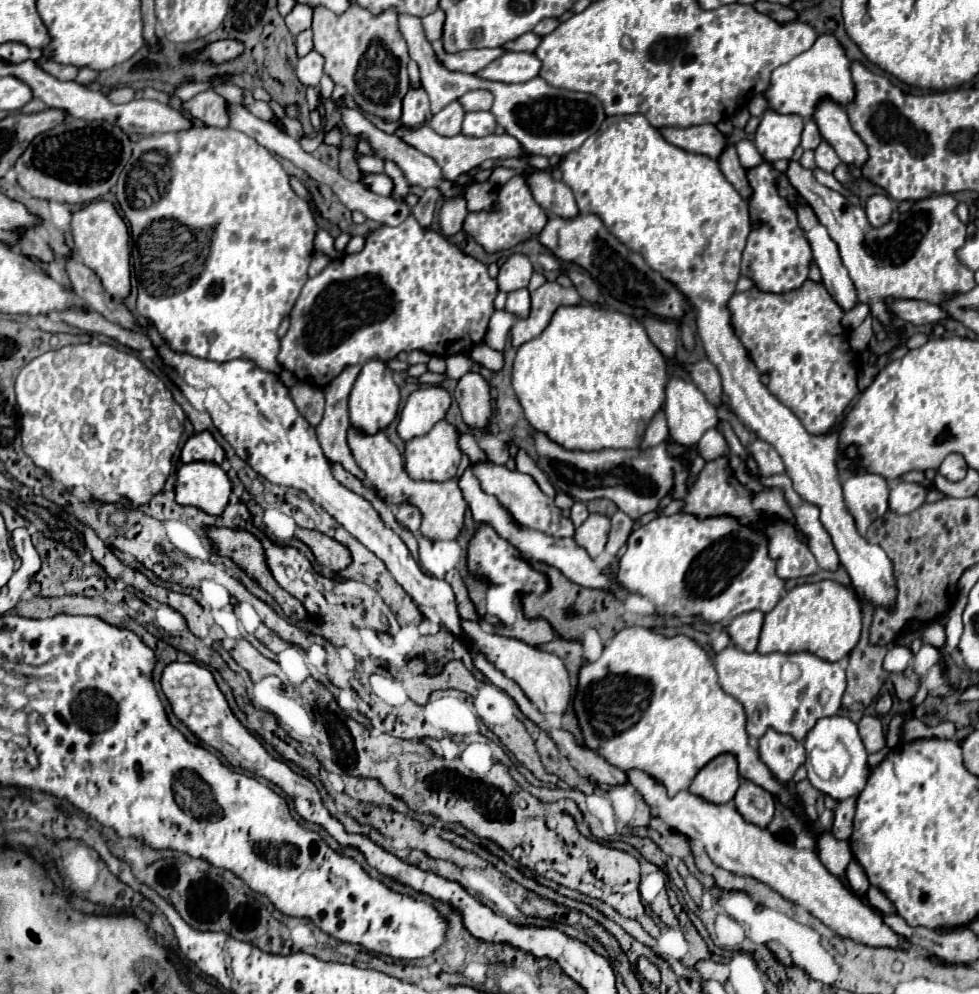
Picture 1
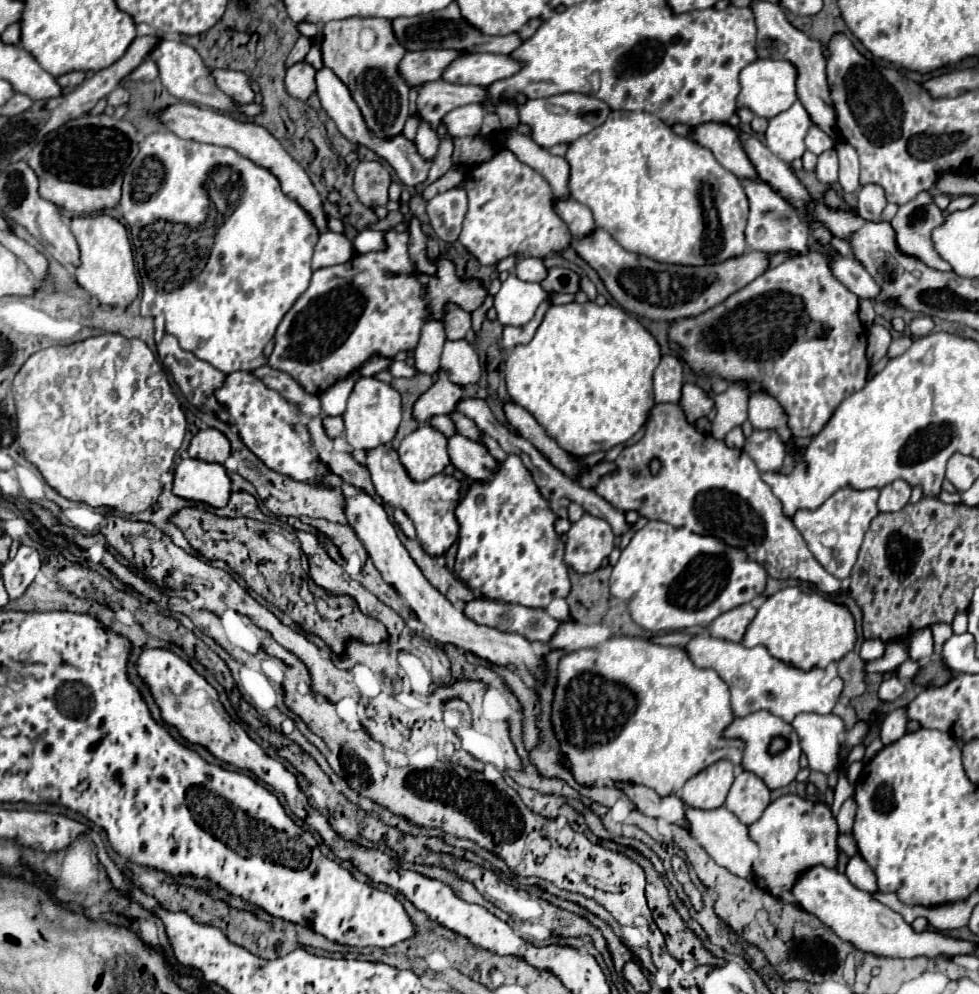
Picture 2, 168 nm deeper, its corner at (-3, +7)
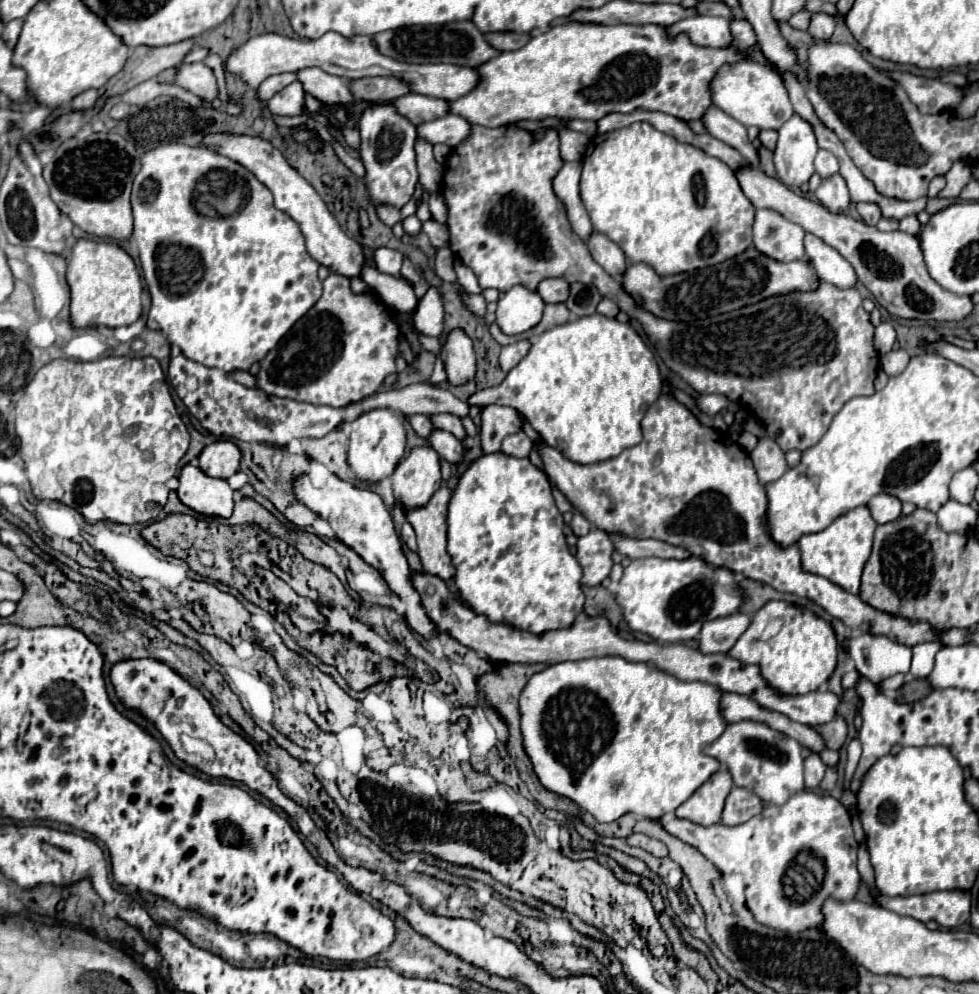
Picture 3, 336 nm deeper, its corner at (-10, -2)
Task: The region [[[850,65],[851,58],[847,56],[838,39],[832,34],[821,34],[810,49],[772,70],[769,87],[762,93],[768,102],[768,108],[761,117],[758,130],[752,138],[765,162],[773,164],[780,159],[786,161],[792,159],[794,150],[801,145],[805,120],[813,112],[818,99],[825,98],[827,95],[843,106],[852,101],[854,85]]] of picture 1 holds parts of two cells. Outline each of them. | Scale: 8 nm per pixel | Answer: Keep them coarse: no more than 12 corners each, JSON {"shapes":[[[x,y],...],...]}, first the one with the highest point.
{"shapes":[[[838,39],[810,49],[772,70],[767,109],[808,119],[826,95],[854,98]],[[764,112],[752,139],[765,162],[792,159],[800,115]]]}

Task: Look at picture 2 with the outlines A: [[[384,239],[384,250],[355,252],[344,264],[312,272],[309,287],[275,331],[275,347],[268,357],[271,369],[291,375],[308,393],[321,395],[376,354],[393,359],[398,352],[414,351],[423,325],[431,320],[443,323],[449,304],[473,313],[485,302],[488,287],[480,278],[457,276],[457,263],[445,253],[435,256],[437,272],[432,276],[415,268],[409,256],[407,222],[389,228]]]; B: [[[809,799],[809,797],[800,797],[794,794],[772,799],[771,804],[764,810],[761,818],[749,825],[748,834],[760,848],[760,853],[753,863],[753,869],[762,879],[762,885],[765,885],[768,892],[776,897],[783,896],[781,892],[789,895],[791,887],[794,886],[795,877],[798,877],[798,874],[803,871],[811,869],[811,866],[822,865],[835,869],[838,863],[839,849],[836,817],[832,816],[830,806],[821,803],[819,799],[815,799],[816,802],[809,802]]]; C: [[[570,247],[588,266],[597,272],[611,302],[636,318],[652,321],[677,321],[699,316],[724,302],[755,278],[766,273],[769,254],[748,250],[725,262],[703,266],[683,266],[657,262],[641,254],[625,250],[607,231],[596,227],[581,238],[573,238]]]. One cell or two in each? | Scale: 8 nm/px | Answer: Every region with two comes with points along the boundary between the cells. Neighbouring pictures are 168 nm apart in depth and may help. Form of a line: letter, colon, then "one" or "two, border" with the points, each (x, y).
A: one
B: one
C: one

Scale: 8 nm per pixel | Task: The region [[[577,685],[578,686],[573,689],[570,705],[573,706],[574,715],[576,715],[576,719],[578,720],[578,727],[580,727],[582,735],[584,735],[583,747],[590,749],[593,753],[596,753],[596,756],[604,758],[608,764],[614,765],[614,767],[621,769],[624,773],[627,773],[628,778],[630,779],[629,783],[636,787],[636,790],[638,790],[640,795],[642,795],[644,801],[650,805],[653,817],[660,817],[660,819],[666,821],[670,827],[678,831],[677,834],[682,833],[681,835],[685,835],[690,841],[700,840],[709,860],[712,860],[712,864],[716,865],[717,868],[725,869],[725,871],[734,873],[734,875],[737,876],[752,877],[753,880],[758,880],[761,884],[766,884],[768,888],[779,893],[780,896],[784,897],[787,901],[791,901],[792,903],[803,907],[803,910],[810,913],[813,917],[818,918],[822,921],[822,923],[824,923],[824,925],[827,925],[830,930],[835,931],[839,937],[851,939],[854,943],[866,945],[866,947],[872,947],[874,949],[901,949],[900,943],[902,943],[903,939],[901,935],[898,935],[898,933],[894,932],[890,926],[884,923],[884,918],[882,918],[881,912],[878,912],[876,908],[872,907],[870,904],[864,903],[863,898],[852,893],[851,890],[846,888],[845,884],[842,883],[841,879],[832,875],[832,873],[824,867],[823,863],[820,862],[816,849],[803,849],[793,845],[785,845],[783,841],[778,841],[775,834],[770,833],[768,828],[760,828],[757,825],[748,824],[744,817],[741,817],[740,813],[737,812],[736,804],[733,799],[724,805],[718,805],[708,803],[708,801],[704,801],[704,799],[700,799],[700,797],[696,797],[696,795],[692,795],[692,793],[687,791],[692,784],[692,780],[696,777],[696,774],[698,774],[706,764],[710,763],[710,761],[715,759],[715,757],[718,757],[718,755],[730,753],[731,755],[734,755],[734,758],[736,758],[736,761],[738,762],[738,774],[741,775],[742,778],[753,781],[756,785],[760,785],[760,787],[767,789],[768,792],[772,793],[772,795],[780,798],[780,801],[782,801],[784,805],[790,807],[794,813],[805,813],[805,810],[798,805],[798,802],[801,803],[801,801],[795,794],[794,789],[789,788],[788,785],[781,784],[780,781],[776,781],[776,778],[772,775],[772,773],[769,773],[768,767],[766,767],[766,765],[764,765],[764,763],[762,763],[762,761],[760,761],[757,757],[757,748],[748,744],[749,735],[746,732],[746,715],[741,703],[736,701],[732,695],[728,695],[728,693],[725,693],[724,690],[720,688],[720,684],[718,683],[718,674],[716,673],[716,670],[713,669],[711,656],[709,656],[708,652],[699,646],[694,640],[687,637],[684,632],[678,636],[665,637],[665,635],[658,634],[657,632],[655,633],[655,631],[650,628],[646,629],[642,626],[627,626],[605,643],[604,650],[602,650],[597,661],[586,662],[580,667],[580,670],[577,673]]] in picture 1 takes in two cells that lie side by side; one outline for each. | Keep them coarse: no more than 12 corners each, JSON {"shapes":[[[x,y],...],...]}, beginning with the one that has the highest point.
{"shapes":[[[627,626],[580,667],[583,747],[671,798],[730,753],[805,813],[684,632]],[[627,772],[660,817],[717,868],[752,877],[841,938],[901,949],[901,935],[816,849],[748,824],[734,800]]]}

